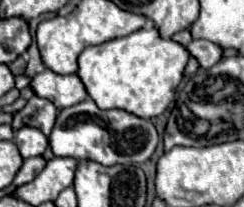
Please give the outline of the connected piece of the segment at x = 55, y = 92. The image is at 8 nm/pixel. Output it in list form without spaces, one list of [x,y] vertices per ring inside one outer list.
[[[49,69],[35,75],[29,87],[35,95],[49,99],[57,109],[65,109],[87,99],[87,91],[77,75],[57,75]]]

